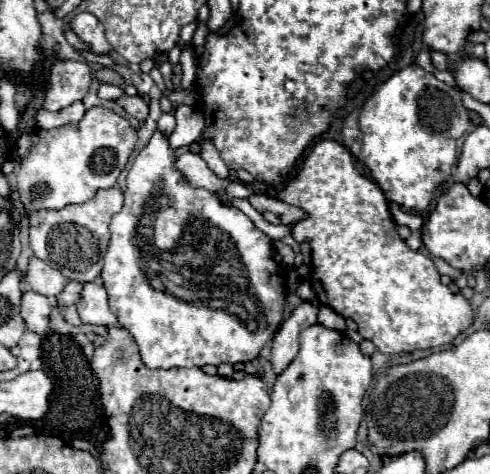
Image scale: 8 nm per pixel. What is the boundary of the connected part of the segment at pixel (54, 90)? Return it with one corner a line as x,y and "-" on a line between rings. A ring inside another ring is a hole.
56,61
50,67
50,87
46,91
44,109
58,111
68,107
74,101
82,101
88,93
92,75
86,63
74,61

